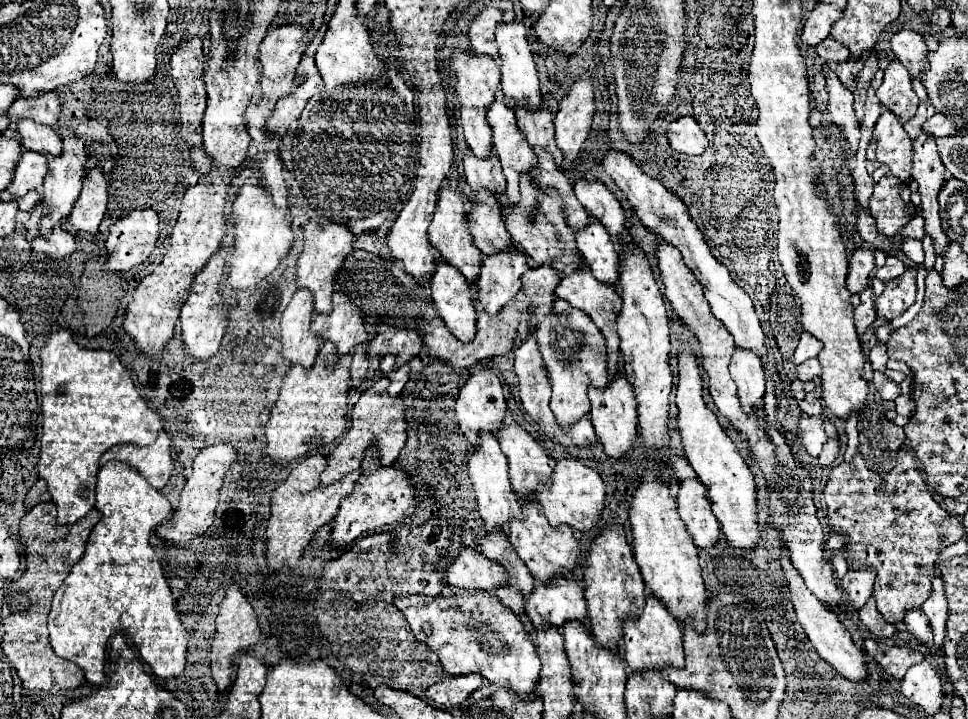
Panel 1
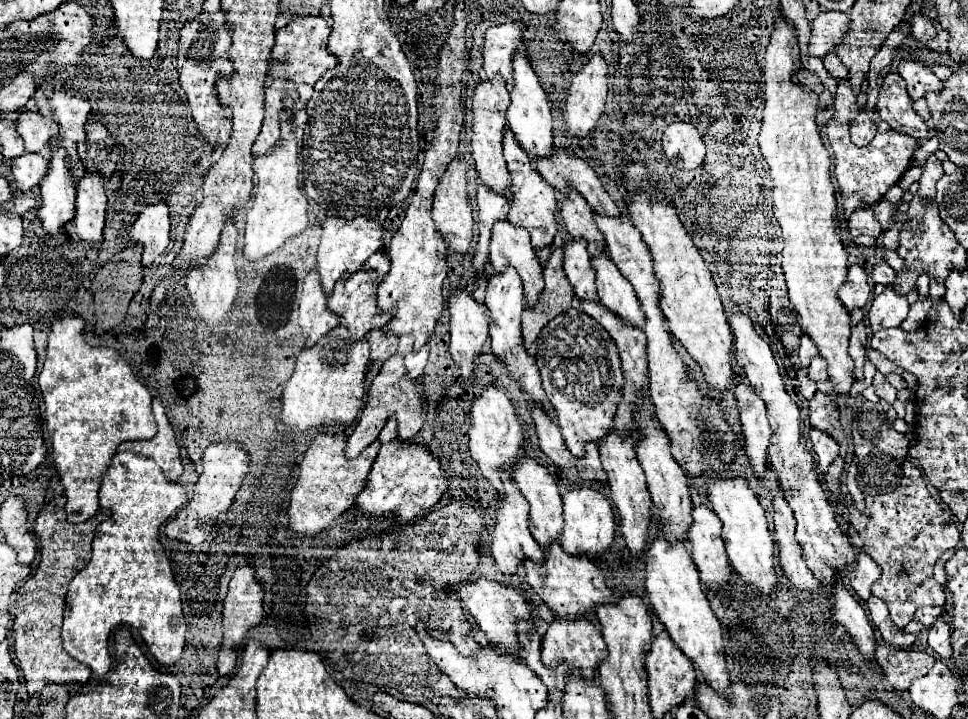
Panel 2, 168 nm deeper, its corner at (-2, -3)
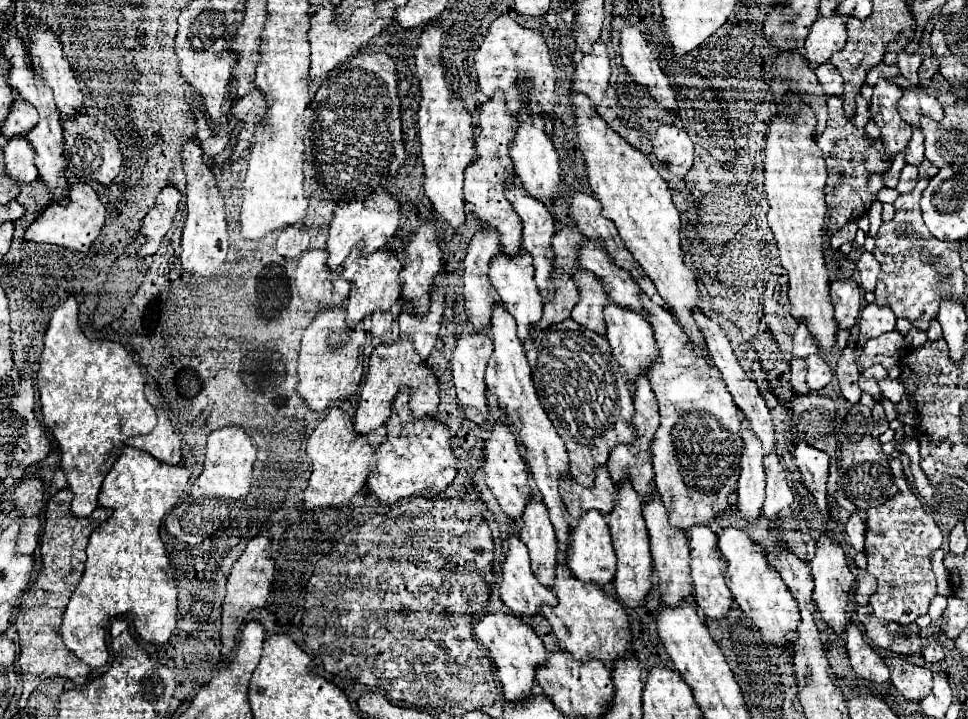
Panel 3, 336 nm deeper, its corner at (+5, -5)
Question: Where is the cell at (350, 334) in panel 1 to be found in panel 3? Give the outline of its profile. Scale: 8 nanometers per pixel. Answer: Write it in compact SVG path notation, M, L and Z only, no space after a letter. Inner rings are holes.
M356 247L348 259L342 263L344 277L352 281L352 289L346 301L346 323L354 327L358 321L362 321L366 315L372 315L376 309L388 311L398 299L400 299L400 267L396 253L392 249L380 249L372 255L362 255L360 247Z

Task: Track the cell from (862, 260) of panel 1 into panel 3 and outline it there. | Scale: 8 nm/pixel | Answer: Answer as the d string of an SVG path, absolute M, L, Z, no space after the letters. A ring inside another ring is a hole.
M852 279L834 281L830 283L830 297L832 297L834 319L838 323L838 329L852 329L856 325L862 305L860 287Z

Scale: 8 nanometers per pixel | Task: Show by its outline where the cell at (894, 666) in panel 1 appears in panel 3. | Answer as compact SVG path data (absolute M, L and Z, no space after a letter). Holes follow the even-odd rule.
M890 657L886 659L886 665L892 673L892 685L906 699L920 701L932 691L932 671L928 667L914 665L904 657Z

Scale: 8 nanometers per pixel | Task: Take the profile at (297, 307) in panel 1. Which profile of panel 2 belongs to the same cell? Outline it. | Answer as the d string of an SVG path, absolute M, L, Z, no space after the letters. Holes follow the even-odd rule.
M309 271L305 277L299 305L299 325L307 339L307 345L315 345L323 335L339 325L337 315L327 311L327 295L321 289L317 271Z

